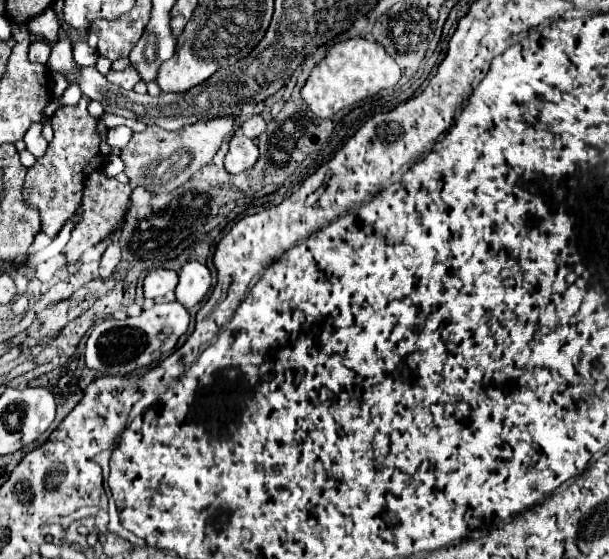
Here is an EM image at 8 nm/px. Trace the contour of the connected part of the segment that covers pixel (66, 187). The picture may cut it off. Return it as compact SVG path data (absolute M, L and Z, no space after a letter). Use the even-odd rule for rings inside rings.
M83 96L81 102L77 102L75 106L59 108L53 114L51 126L53 126L55 138L51 140L51 144L48 144L45 156L37 158L37 162L27 170L27 176L25 176L25 184L23 184L25 204L39 210L41 232L47 234L49 238L55 238L59 230L63 228L63 224L67 222L67 218L71 218L73 212L77 210L83 196L83 178L95 166L103 162L103 154L111 152L111 146L107 144L107 138L105 138L107 128L101 120L89 116L87 104L89 104L89 98ZM55 198L63 198L63 206ZM45 216L53 220L45 220Z

